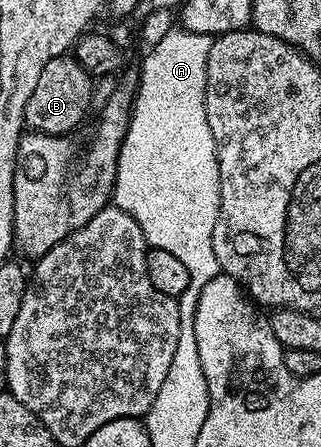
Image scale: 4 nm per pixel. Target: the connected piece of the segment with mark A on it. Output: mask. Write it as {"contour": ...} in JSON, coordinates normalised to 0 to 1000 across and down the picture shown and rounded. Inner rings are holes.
{"contour":[[[545,60],[520,69],[502,94],[461,112],[452,139],[433,152],[427,215],[414,219],[414,255],[402,260],[396,302],[371,338],[364,398],[349,456],[396,472],[433,499],[455,539],[520,570],[545,570],[583,597],[604,640],[645,638],[688,611],[688,591],[670,579],[664,519],[688,479],[688,412],[676,322],[657,302],[639,246],[645,204],[645,132],[657,123],[667,85]]]}

